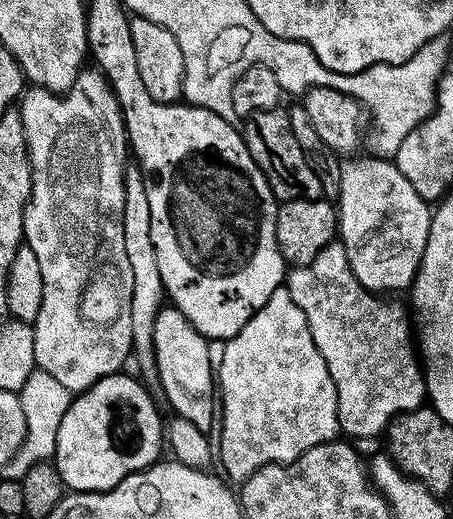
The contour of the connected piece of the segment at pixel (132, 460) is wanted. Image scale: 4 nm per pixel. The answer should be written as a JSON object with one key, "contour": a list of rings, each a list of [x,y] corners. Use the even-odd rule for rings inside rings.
{"contour":[[[126,372],[110,374],[71,401],[60,423],[53,463],[58,467],[62,481],[74,492],[101,492],[111,490],[130,474],[147,470],[159,461],[158,453],[164,450],[164,418],[158,415],[150,394],[137,377],[129,378]]]}

